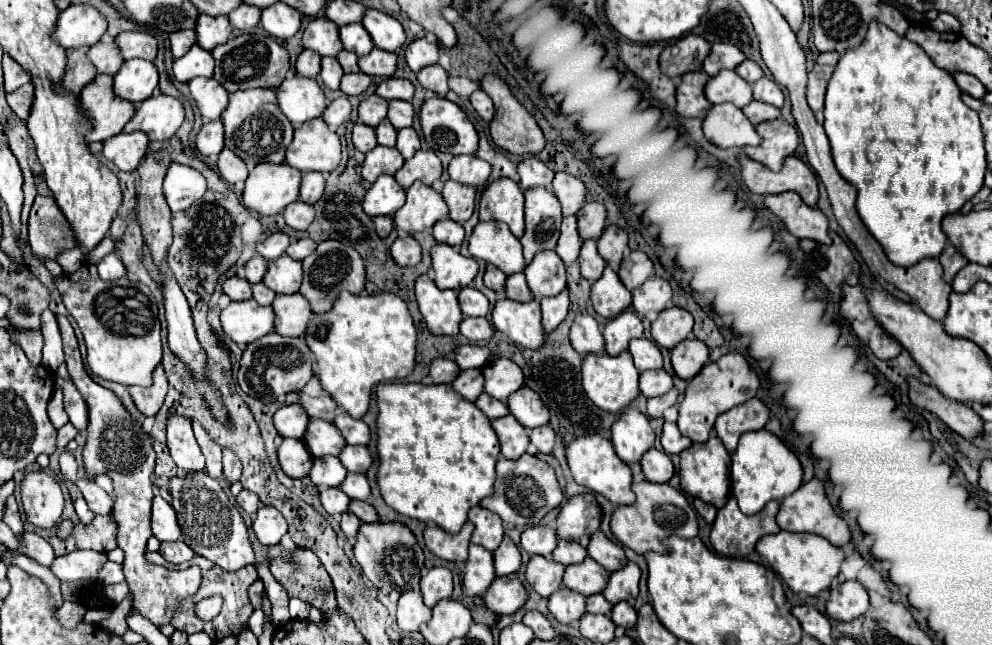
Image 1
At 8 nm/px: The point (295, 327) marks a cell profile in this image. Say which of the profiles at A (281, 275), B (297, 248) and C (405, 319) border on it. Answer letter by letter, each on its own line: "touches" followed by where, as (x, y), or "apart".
A: touches (287, 294)
B: apart
C: touches (307, 324)

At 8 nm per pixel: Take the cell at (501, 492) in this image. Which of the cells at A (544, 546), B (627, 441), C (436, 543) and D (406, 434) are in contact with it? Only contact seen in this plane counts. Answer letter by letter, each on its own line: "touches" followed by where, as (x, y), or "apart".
A: touches (530, 525)
B: apart
C: apart
D: touches (494, 481)

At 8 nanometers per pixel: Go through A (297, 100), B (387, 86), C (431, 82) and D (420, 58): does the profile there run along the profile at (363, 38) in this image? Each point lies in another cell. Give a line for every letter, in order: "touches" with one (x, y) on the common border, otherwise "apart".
A: apart
B: apart
C: apart
D: apart

